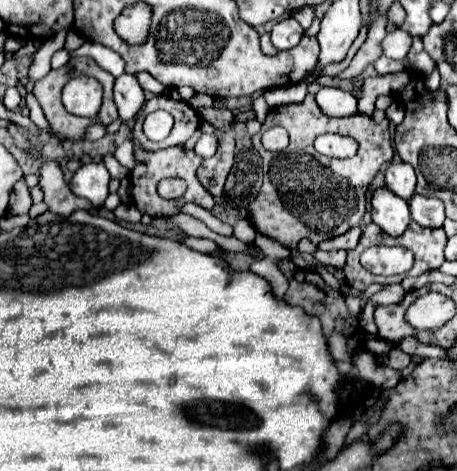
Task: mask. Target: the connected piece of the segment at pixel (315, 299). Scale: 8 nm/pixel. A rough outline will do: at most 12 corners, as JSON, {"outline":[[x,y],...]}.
{"outline":[[283,261],[285,301],[317,315],[327,335],[349,319],[339,291],[315,285],[315,273]]}

